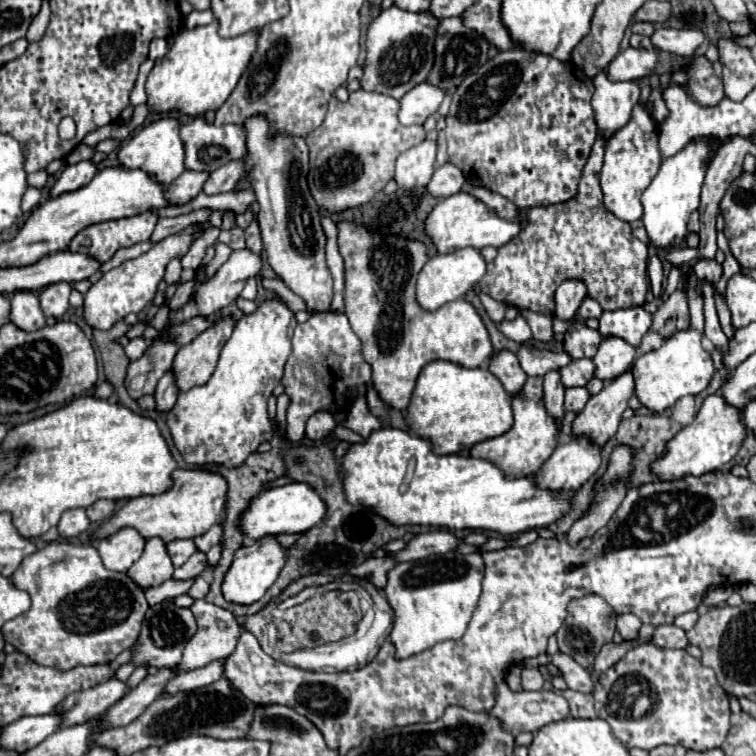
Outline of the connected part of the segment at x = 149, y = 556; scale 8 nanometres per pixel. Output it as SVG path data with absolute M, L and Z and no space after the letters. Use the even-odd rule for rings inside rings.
M148 539L140 559L128 569L128 577L142 589L158 587L172 577L172 561L160 539Z

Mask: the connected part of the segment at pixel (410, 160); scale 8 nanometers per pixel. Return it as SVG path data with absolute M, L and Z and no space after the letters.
M424 141L408 151L404 151L396 161L394 179L400 189L414 189L426 187L428 179L432 177L436 161L436 143Z

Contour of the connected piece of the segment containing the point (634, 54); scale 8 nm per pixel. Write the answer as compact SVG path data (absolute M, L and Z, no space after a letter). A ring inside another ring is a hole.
M628 47L610 61L606 73L612 81L638 81L656 67L656 61L656 51Z

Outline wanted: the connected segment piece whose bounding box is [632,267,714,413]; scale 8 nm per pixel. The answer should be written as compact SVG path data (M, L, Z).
M692 267L686 269L686 293L688 293L688 305L690 305L690 319L692 325L688 331L680 331L672 337L668 337L660 349L638 355L632 365L632 375L634 375L634 395L640 399L644 407L648 407L654 413L666 411L672 403L676 403L680 397L686 395L698 395L702 393L712 375L714 375L714 365L710 359L710 353L702 347L702 335L704 335L704 313L702 313L702 293L700 293L700 283Z

